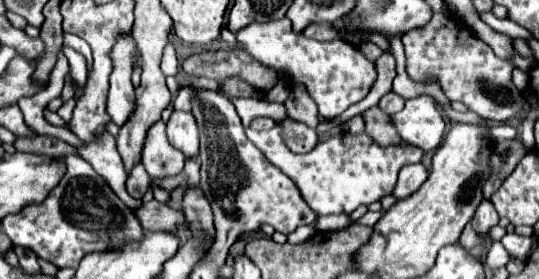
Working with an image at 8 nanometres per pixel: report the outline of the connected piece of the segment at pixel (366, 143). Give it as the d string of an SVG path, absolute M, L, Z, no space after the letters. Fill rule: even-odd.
M245 127L245 135L257 149L263 151L263 155L275 167L279 167L287 177L297 183L303 199L311 205L311 209L315 209L317 215L349 215L359 205L371 205L375 201L381 201L385 195L393 193L399 169L407 163L419 163L423 157L423 149L411 143L381 147L371 137L367 137L367 133L353 135L349 131L341 131L337 135L331 135L327 141L319 141L317 147L305 155L289 151L283 141L281 129L253 131Z

